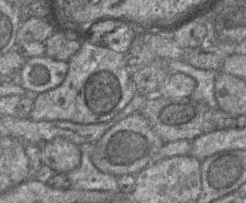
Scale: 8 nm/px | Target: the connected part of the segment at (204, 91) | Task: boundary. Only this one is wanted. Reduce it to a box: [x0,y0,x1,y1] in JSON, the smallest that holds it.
[168,60,218,109]

